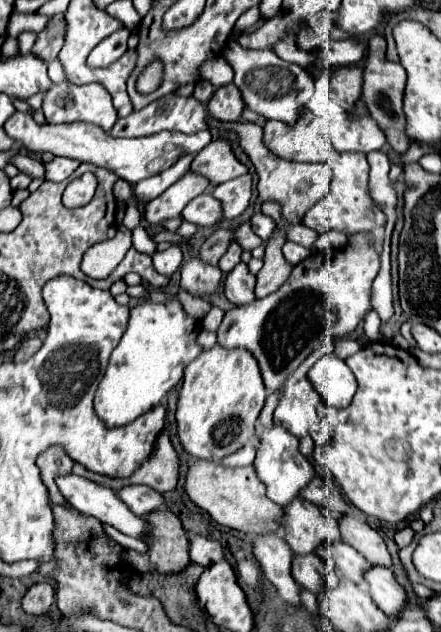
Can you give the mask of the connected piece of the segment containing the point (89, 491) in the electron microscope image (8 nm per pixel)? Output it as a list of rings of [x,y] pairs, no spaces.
[[[67,474],[67,476],[57,476],[55,478],[55,484],[59,486],[63,498],[67,504],[71,504],[75,510],[87,514],[87,516],[93,516],[97,518],[99,522],[103,524],[109,524],[113,528],[117,528],[119,532],[127,534],[127,536],[133,536],[133,538],[143,538],[147,534],[147,522],[139,516],[135,516],[119,498],[117,494],[111,490],[111,488],[105,488],[101,484],[95,484],[87,478],[81,478],[81,476],[75,476],[75,474]]]

